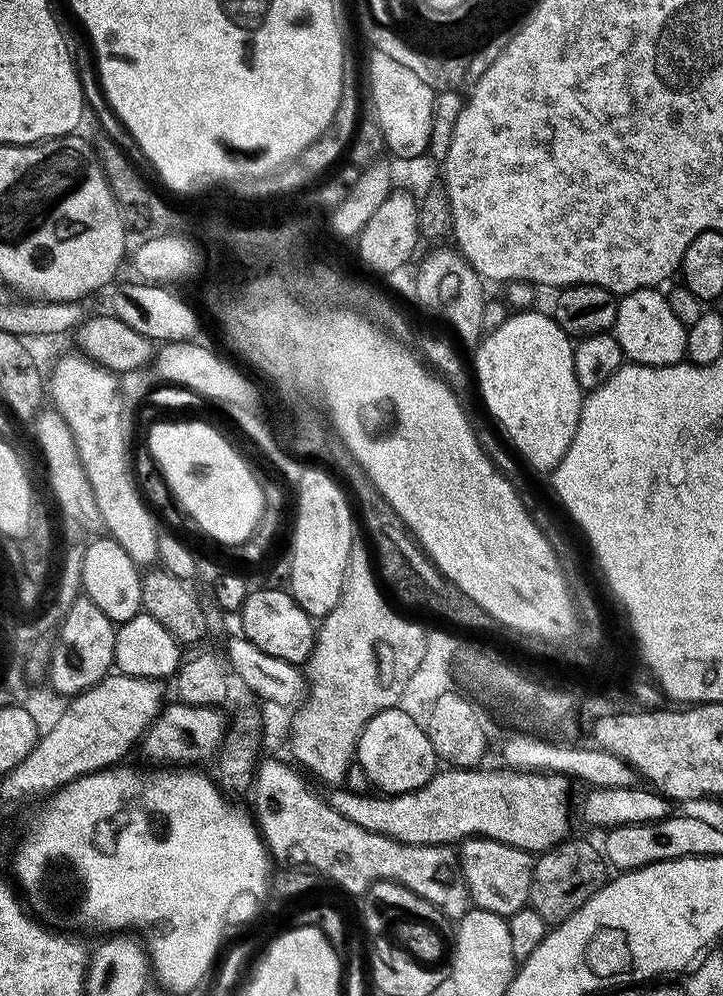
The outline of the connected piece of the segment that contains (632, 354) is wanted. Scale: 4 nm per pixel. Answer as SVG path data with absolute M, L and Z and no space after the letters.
M640 288L619 297L614 335L631 363L649 364L652 368L681 363L688 350L687 327L670 308L667 295L656 288Z

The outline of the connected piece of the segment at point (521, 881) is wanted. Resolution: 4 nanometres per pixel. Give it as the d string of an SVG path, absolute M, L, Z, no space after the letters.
M474 836L459 845L458 859L462 865L462 879L475 907L490 910L490 914L498 914L505 918L529 907L534 878L533 853Z

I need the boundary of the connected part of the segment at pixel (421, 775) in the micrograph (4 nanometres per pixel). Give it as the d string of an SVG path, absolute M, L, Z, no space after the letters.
M398 706L382 710L366 722L356 743L355 759L365 768L371 783L384 794L418 790L438 771L438 757L425 725Z

